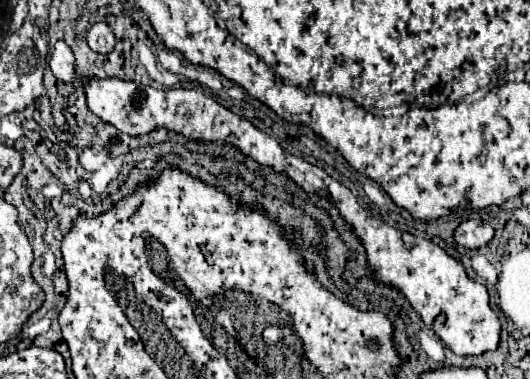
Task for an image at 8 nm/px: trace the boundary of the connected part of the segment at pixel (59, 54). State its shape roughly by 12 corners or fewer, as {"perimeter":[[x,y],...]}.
{"perimeter":[[54,44],[50,68],[58,80],[74,80],[74,54],[68,44]]}

